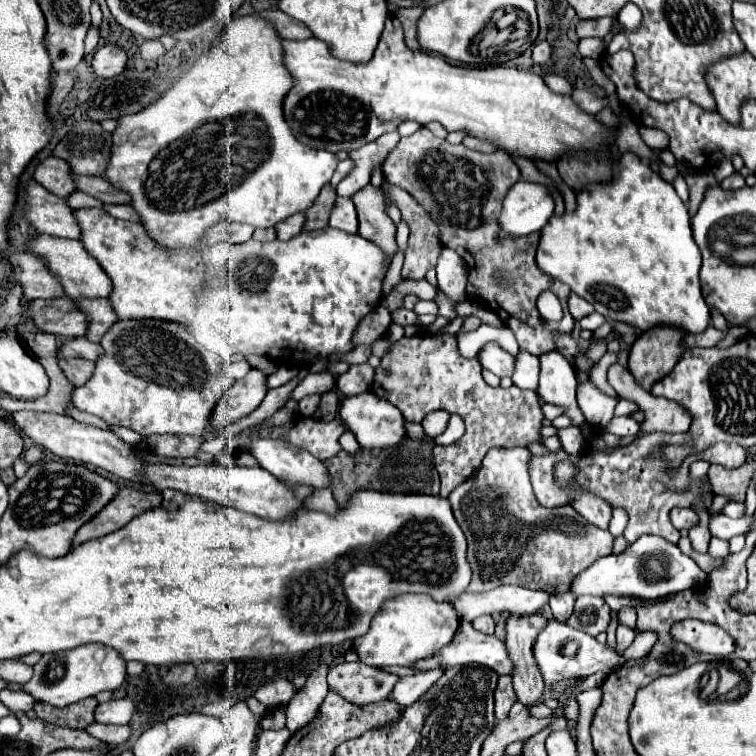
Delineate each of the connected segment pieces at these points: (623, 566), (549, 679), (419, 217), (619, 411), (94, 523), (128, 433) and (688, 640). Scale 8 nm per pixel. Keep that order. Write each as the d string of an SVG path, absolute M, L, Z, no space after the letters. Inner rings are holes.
M645 534L637 542L629 544L625 552L611 554L597 560L585 572L579 572L571 584L571 592L575 596L621 596L621 598L661 598L667 594L683 592L689 588L703 586L707 582L707 574L695 564L693 558L683 554L677 544L663 540L661 536Z
M555 618L549 620L549 624L541 632L541 636L537 638L533 654L535 654L535 660L537 660L539 668L541 668L545 684L553 684L553 682L559 682L559 680L571 680L571 678L579 678L579 676L591 676L595 672L609 674L613 668L619 668L625 662L617 652L613 652L607 646L599 644L593 636L571 628L569 624L557 622ZM569 642L575 642L575 646L577 646L573 656L565 648Z
M391 186L391 196L395 198L405 222L411 228L401 276L413 278L413 280L425 278L427 270L437 266L437 258L443 248L443 244L439 240L437 224L431 220L431 216L425 212L425 208L417 200L413 200L413 196L409 192L405 192L397 186Z
M619 398L617 408L615 408L615 416L629 416L629 414L633 414L633 412L637 412L637 410L639 410L639 406L637 406L635 402Z
M121 488L119 494L107 508L103 508L89 524L81 526L77 536L73 538L73 546L101 538L105 534L111 534L119 528L123 528L131 518L137 514L143 514L145 510L153 510L161 504L161 494L159 492L147 492L147 490L137 490L137 488Z
M111 426L110 430L114 434L117 434L117 436L119 436L124 442L127 442L131 445L135 445L135 443L137 443L137 445L140 445L143 440L143 436L137 434L129 428L122 426Z
M681 620L671 626L671 638L691 646L695 652L715 654L719 658L729 656L735 650L733 640L715 624L701 622L701 620Z

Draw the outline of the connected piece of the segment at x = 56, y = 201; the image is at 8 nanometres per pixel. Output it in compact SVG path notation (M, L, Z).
M37 182L27 184L25 216L29 224L33 224L41 234L71 238L71 240L79 240L81 236L79 222L73 214L73 208L67 204L67 200L47 192Z

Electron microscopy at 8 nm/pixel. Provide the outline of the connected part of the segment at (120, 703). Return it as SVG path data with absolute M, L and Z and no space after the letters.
M129 698L109 700L95 708L95 722L99 722L99 724L129 724L133 710L135 708Z

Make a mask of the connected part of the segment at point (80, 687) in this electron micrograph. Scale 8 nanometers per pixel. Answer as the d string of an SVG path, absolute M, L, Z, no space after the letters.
M87 644L75 648L73 652L57 652L45 654L33 666L33 676L27 684L21 686L23 692L35 698L35 702L45 702L57 708L65 708L89 696L97 696L103 690L115 692L125 682L125 660L113 652L113 648L105 648L103 644Z

